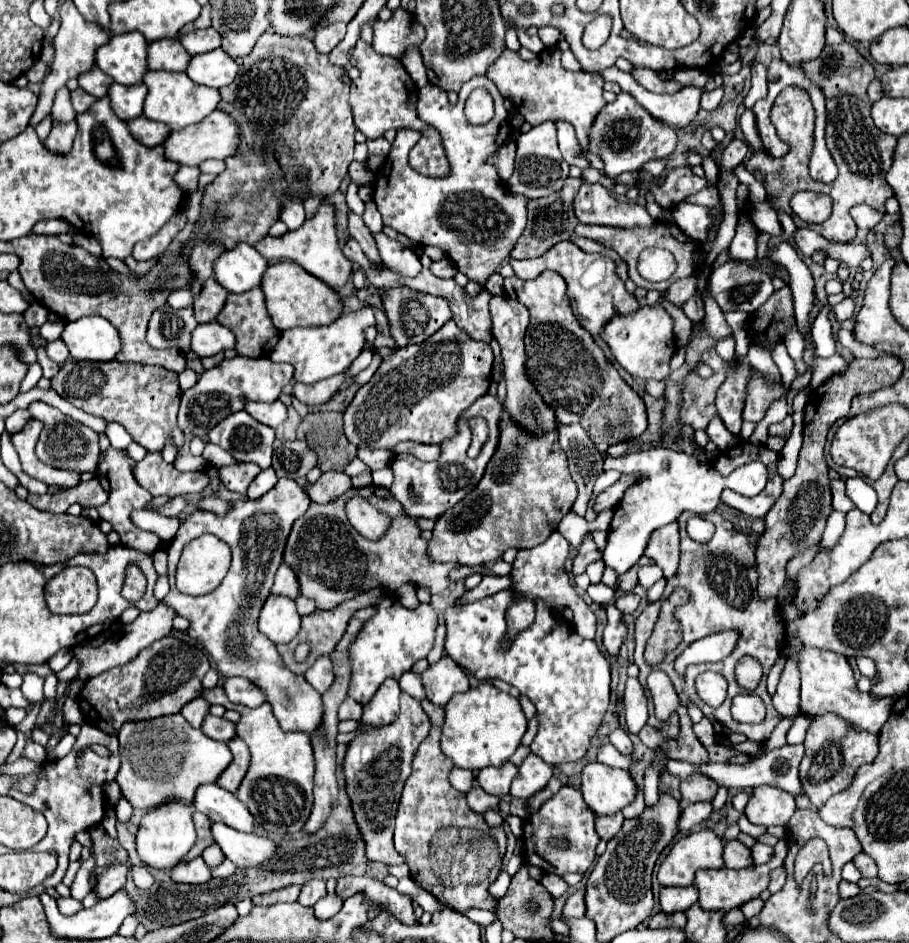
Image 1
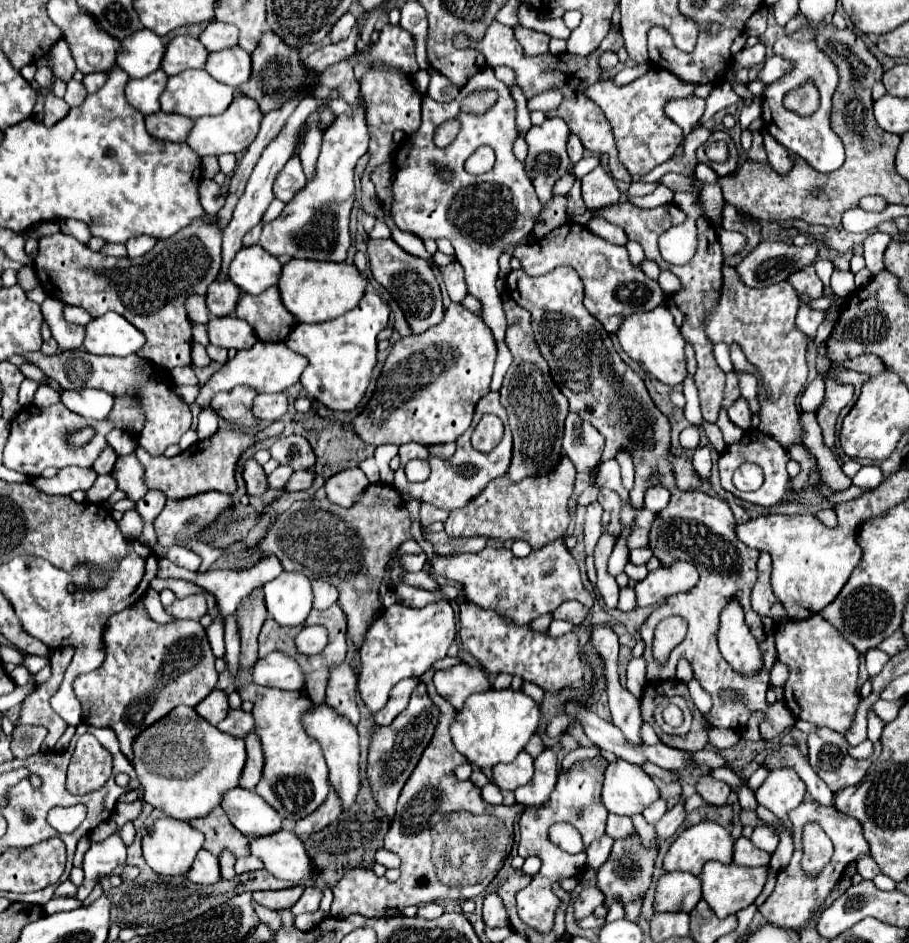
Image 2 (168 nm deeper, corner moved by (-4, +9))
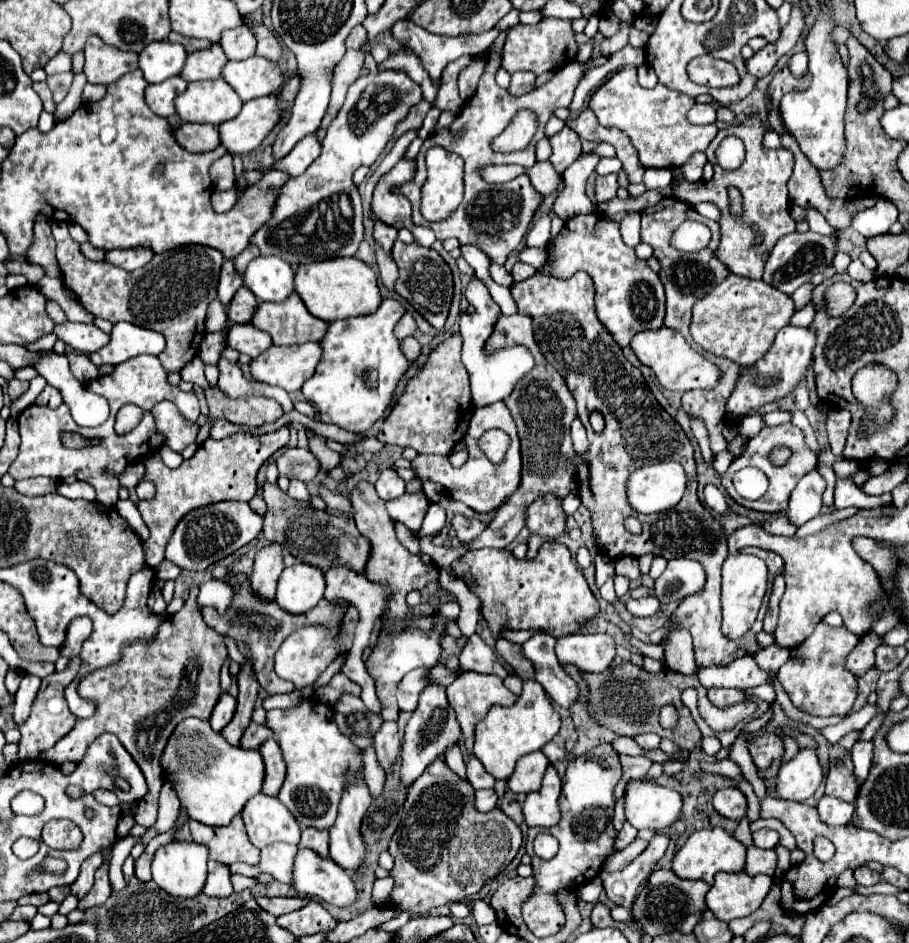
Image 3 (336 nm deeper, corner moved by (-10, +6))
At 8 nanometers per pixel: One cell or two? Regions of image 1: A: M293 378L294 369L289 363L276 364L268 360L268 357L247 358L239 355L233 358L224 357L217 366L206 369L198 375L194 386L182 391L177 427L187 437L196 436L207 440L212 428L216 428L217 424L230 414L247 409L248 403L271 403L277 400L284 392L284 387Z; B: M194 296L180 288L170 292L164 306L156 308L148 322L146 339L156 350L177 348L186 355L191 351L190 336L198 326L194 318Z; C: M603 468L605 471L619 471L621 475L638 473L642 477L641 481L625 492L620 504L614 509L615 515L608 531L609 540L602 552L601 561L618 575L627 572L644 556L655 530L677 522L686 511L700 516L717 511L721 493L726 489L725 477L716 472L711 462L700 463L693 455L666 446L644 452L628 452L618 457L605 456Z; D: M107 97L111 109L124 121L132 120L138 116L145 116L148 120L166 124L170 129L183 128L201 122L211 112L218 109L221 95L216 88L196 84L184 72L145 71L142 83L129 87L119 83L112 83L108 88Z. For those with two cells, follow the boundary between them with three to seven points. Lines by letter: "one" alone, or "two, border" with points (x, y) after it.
A: one
B: two, border (166, 303), (176, 309), (187, 306), (191, 307)
C: one
D: two, border (142, 83), (147, 90), (142, 104), (142, 114)

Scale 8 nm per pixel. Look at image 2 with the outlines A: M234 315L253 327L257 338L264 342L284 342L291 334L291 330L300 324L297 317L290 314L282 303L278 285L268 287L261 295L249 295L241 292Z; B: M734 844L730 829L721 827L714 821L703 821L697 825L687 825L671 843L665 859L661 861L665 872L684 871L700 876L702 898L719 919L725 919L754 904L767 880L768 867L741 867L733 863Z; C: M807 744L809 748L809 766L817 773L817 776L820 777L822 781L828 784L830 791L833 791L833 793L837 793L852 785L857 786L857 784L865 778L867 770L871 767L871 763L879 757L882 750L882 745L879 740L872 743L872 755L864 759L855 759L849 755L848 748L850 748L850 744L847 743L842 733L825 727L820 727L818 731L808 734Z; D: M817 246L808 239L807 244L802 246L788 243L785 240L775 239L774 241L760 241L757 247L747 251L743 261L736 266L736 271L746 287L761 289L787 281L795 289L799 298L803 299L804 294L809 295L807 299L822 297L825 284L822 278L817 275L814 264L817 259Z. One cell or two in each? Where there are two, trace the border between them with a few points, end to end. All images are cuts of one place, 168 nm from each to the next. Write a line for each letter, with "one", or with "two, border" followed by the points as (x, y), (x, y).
A: one
B: two, border (732, 862), (725, 864), (716, 860), (709, 860), (702, 867), (700, 875)
C: one
D: two, border (813, 265), (805, 266), (786, 280)

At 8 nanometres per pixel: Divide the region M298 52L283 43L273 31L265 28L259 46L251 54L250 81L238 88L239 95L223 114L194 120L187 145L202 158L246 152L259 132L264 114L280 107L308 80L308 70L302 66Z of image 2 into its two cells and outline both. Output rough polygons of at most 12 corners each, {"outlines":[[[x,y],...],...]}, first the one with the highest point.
{"outlines":[[[265,28],[239,95],[264,114],[308,80],[298,50]],[[238,95],[194,120],[187,145],[202,158],[246,152],[264,113]]]}

